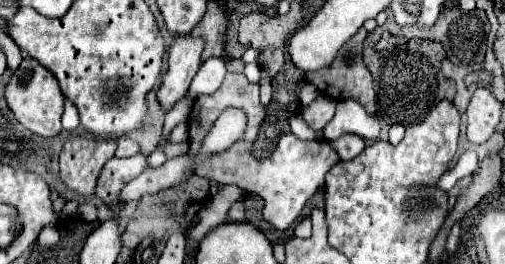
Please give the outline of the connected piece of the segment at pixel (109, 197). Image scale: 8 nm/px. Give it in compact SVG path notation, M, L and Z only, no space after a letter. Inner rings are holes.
M142 153L128 157L128 159L112 157L104 165L104 169L98 177L96 195L98 195L98 199L104 201L106 207L110 207L110 211L114 213L114 219L118 219L126 209L126 203L120 199L124 185L128 181L136 179L144 169L146 169L146 155L142 155Z

